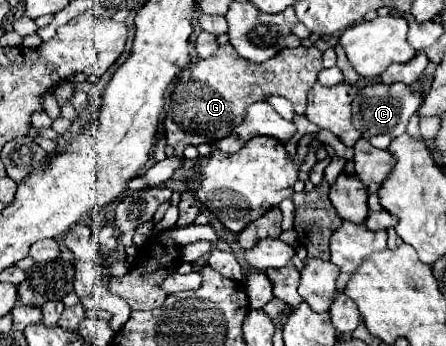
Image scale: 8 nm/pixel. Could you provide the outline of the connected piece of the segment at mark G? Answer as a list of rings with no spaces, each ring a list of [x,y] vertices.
[[[231,44],[219,46],[219,50],[205,60],[197,60],[179,74],[179,80],[169,96],[169,106],[165,112],[165,138],[167,144],[175,148],[175,156],[182,158],[178,168],[183,167],[183,148],[201,142],[215,144],[217,140],[231,134],[235,126],[243,120],[243,112],[249,104],[265,100],[267,96],[285,96],[295,106],[297,114],[305,112],[307,92],[311,84],[317,82],[317,74],[323,70],[321,52],[315,46],[285,48],[275,58],[255,64],[241,58]]]

